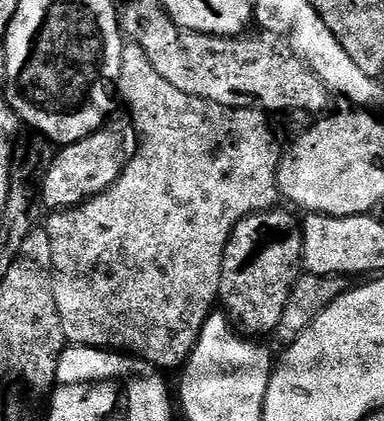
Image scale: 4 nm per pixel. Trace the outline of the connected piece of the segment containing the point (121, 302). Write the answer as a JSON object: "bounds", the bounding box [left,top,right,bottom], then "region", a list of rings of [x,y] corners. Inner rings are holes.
{"bounds":[46,43,282,371],"region":[[[131,43],[125,44],[122,51],[118,97],[123,104],[124,101],[128,104],[128,109],[132,112],[130,120],[138,138],[134,152],[121,170],[120,177],[105,193],[91,197],[76,208],[47,214],[49,217],[46,228],[52,256],[54,303],[58,303],[58,315],[62,319],[65,342],[85,349],[106,349],[128,354],[146,362],[147,365],[155,365],[160,371],[179,370],[188,362],[206,319],[214,312],[214,287],[220,284],[220,260],[234,227],[250,214],[271,209],[281,200],[280,188],[276,185],[276,168],[280,165],[282,149],[281,146],[276,146],[276,137],[268,126],[269,118],[261,110],[222,107],[213,101],[186,95],[186,91],[178,91],[174,83],[166,83],[166,79],[162,79],[162,75],[154,71],[150,59],[146,59],[142,49]]]}

